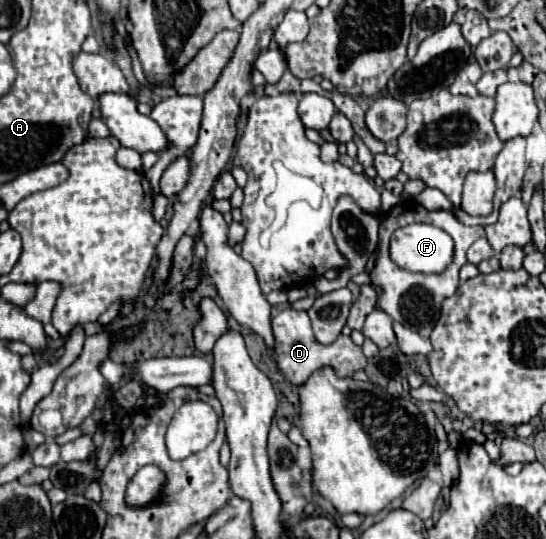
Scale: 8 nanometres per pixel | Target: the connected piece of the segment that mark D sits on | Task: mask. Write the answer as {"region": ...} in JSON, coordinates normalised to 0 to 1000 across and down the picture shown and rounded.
{"region":[[[522,573],[507,581],[496,596],[500,607],[500,625],[504,625],[504,644],[500,644],[500,670],[515,696],[540,718],[551,718],[570,692],[577,692],[588,681],[610,681],[617,699],[643,699],[647,692],[668,685],[672,662],[665,659],[661,644],[654,644],[643,625],[621,622],[606,640],[588,640],[570,610],[570,596],[562,577],[540,577],[540,573]]]}

